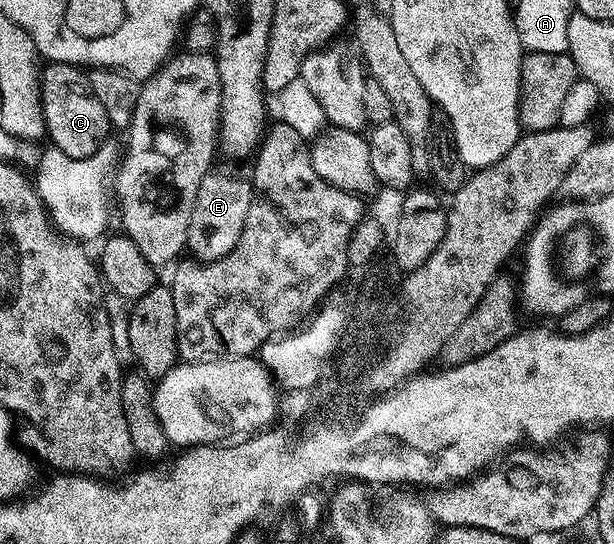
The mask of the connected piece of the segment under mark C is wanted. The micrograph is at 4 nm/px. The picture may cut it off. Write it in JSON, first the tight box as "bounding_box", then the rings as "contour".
{"bounding_box":[40,63,112,158],"contour":[[[47,63],[40,72],[40,91],[42,93],[42,113],[46,123],[46,136],[53,147],[58,148],[68,158],[88,158],[100,150],[102,144],[107,143],[109,132],[112,132],[112,125],[108,114],[104,114],[104,106],[100,106],[100,98],[92,94],[86,77],[81,67],[73,64]]]}

